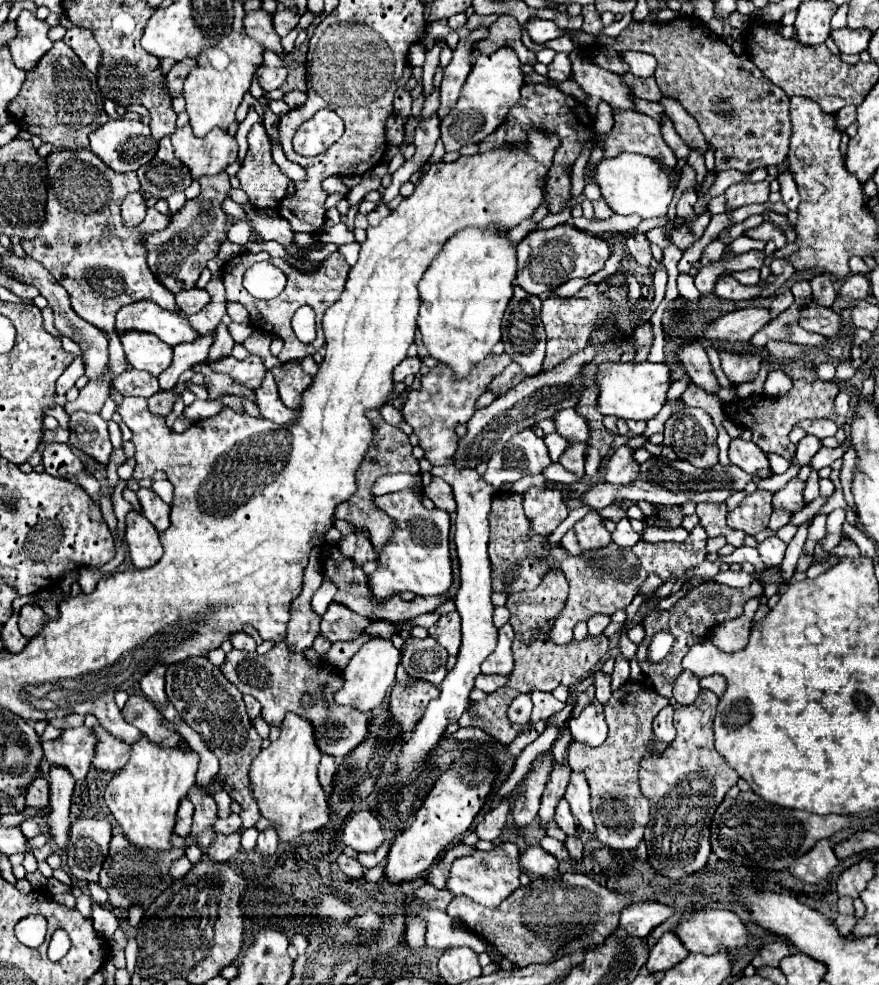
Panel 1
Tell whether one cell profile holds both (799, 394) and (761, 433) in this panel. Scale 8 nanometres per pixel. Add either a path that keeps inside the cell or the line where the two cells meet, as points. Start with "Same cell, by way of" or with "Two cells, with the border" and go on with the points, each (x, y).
Same cell, by way of (782, 416)

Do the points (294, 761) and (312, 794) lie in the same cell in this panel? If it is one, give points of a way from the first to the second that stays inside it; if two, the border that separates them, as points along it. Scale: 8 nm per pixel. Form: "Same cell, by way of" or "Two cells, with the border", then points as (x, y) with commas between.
Same cell, by way of (301, 769)

